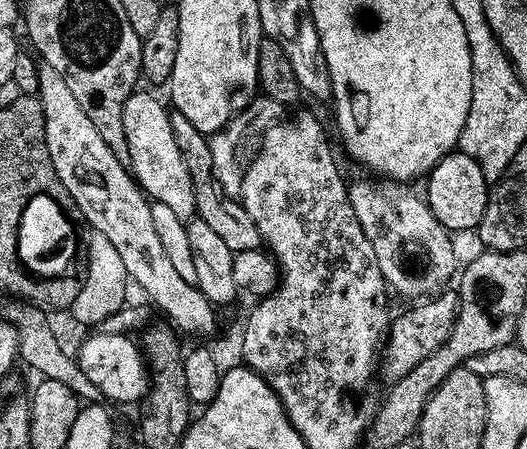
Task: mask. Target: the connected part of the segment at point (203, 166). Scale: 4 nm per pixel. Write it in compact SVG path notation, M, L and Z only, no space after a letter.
M171 111L170 121L172 138L176 138L176 146L180 146L184 166L188 166L188 174L192 178L196 216L209 225L209 228L221 237L233 253L262 248L264 241L260 230L256 230L256 222L248 218L248 210L244 210L241 199L226 196L222 187L216 182L216 170L212 170L212 150L207 133L196 130L196 126L192 126L192 122L188 122L188 118L184 118L184 114L179 112Z

